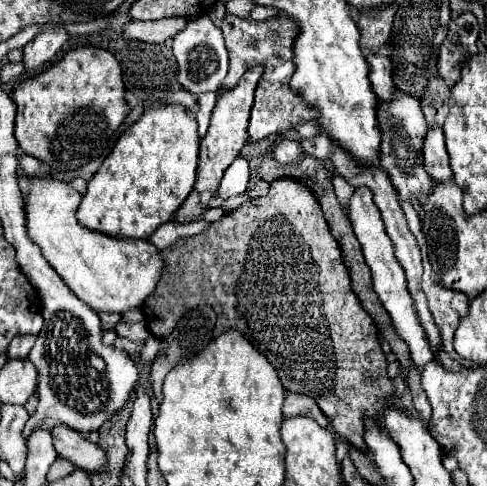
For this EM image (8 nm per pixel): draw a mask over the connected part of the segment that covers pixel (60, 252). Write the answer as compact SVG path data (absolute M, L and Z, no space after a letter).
M29 175L27 183L29 193L23 195L27 235L81 301L95 311L125 313L131 307L139 307L153 293L163 271L159 251L153 243L147 239L115 239L81 227L75 217L81 195L67 181L51 175Z

